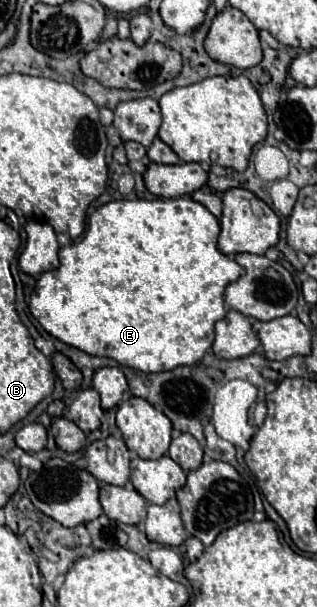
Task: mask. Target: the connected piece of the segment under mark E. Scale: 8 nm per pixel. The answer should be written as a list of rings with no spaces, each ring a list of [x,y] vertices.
[[[190,196],[184,198],[156,198],[154,200],[144,199],[121,199],[108,202],[104,206],[100,206],[88,222],[88,230],[84,232],[84,236],[80,240],[76,240],[74,244],[66,246],[60,250],[60,268],[52,270],[50,274],[42,274],[32,290],[30,296],[30,312],[32,316],[40,322],[40,326],[52,334],[54,338],[62,340],[68,346],[74,346],[86,354],[92,356],[106,356],[106,358],[114,358],[120,366],[130,366],[134,370],[140,372],[164,372],[164,370],[174,370],[176,366],[190,366],[196,364],[206,350],[212,346],[214,342],[214,324],[218,320],[222,320],[222,316],[226,316],[228,306],[224,302],[224,288],[238,280],[238,276],[242,276],[244,268],[238,266],[232,258],[228,258],[226,254],[222,254],[218,250],[218,234],[220,234],[220,222],[218,218],[200,202],[192,200]]]

